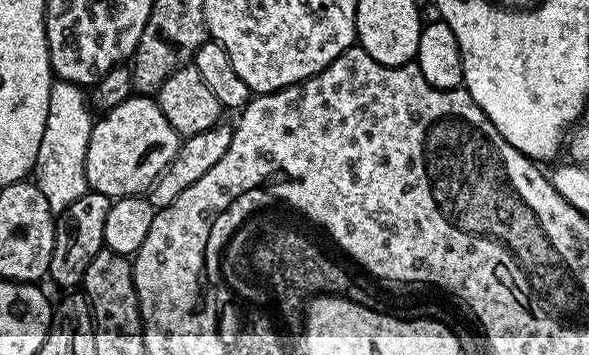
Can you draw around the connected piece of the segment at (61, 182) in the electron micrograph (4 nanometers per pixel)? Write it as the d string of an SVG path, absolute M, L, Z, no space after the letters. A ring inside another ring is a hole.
M61 80L51 85L48 120L44 124L40 152L36 152L32 181L40 188L40 192L44 192L44 200L48 200L48 208L53 210L55 215L62 214L64 208L68 208L68 204L80 200L80 196L88 192L86 157L88 156L88 140L92 136L95 121L87 91L83 87Z

